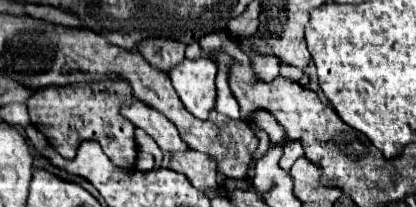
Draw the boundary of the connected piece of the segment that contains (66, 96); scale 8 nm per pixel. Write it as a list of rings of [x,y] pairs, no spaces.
[[[123,79],[105,81],[99,85],[87,87],[47,87],[37,89],[29,101],[29,117],[31,123],[45,135],[45,139],[53,145],[53,149],[65,157],[73,159],[81,141],[97,141],[111,163],[115,163],[123,171],[133,171],[137,161],[137,143],[135,143],[135,127],[127,123],[121,115],[121,105],[131,103],[133,91],[131,85]]]

